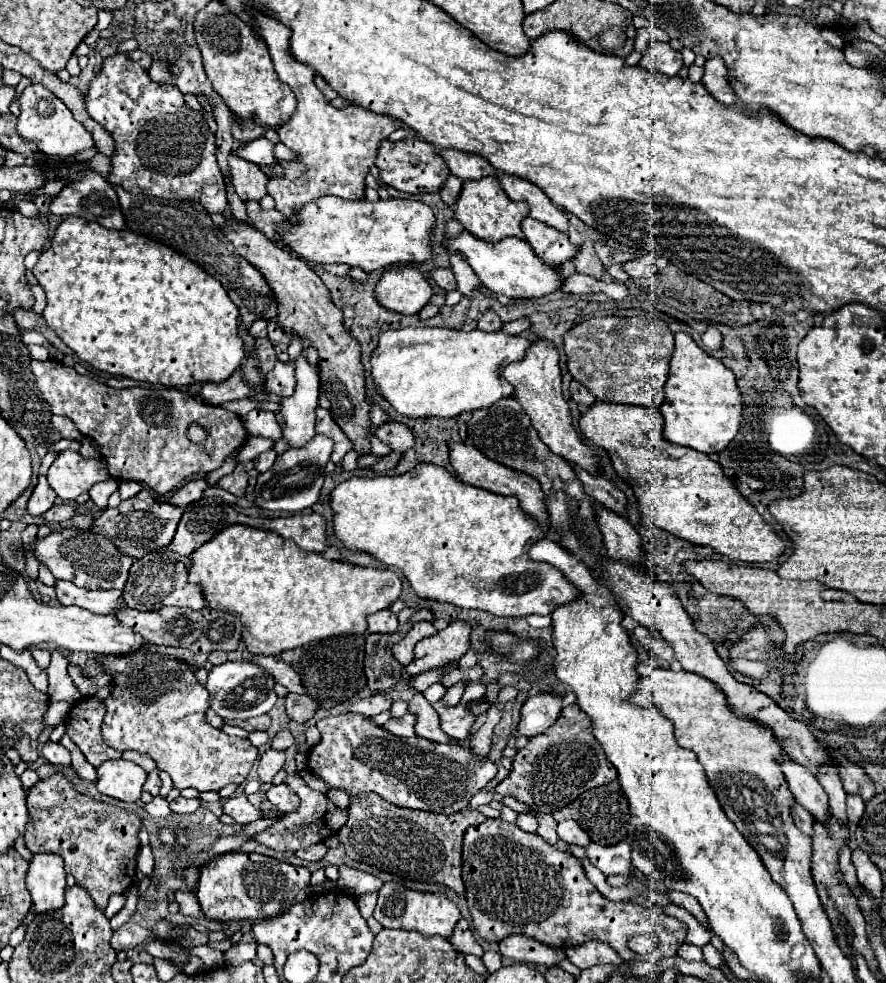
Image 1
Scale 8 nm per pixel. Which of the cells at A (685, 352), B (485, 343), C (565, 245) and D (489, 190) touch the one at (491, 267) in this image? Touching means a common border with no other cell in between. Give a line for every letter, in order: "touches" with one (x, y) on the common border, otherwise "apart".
A: apart
B: apart
C: touches (540, 255)
D: touches (492, 241)

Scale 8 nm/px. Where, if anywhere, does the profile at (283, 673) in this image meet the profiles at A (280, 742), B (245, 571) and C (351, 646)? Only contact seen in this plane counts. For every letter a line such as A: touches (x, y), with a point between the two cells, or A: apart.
A: apart
B: touches (266, 655)
C: touches (295, 671)

